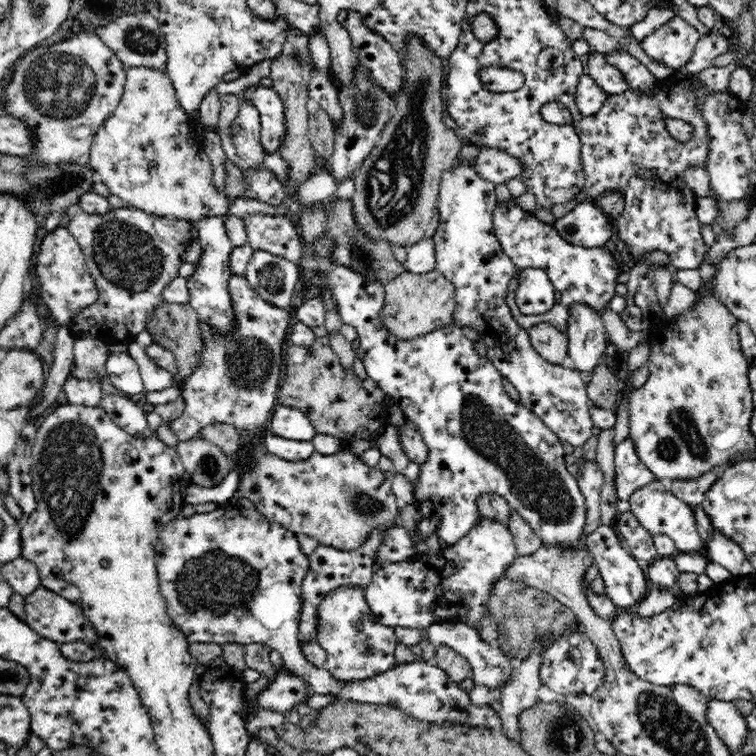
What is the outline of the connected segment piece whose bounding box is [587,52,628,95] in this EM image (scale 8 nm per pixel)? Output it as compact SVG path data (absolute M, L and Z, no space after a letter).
M590 52L587 62L589 75L609 94L619 95L628 90L622 71L604 59L604 53Z

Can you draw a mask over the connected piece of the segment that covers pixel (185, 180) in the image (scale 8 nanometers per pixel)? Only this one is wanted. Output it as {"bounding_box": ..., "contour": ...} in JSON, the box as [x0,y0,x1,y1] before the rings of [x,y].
{"bounding_box":[85,66,229,221],"contour":[[[145,66],[124,67],[126,71],[126,84],[122,90],[122,98],[118,102],[115,110],[106,120],[102,122],[102,126],[98,128],[92,144],[90,146],[88,157],[85,159],[88,165],[92,167],[95,177],[98,181],[106,184],[109,192],[121,198],[128,207],[137,208],[139,211],[152,213],[159,217],[174,217],[175,219],[186,221],[199,221],[206,217],[225,216],[229,212],[229,197],[225,192],[220,192],[214,185],[214,170],[210,157],[206,154],[203,134],[198,138],[192,138],[190,134],[194,132],[197,122],[178,102],[176,89],[173,87],[169,76],[164,69],[146,68]]]}

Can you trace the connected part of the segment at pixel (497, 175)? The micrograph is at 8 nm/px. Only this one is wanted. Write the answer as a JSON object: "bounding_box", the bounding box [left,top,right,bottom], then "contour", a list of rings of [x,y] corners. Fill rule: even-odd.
{"bounding_box":[474,145,526,184],"contour":[[[483,145],[474,161],[478,176],[492,184],[506,184],[526,172],[525,161],[510,156],[505,149],[489,148]]]}

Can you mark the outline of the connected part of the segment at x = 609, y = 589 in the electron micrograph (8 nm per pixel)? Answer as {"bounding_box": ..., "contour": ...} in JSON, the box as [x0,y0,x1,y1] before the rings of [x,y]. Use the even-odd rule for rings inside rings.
{"bounding_box":[586,524,650,610],"contour":[[[601,524],[592,531],[592,534],[586,536],[586,547],[592,553],[594,562],[598,566],[599,576],[605,582],[605,595],[621,610],[630,608],[638,604],[650,590],[650,583],[644,577],[642,568],[638,561],[622,548],[619,534],[613,525],[604,526]]]}

